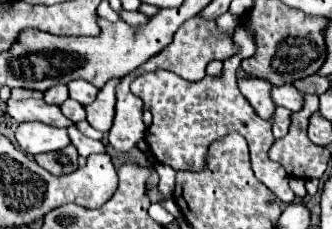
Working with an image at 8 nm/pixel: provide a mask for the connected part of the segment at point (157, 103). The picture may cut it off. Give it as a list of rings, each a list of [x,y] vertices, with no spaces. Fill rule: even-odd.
[[[244,18],[238,22],[238,26],[234,30],[234,42],[238,44],[240,52],[236,56],[224,60],[224,70],[222,70],[220,78],[206,76],[200,82],[188,82],[172,72],[156,70],[156,72],[138,76],[130,84],[132,94],[136,94],[154,116],[152,126],[146,130],[144,138],[158,162],[168,164],[174,170],[202,170],[204,154],[206,154],[208,146],[214,140],[226,136],[228,132],[240,132],[248,142],[250,164],[252,164],[256,178],[262,184],[266,184],[276,194],[276,198],[280,202],[290,204],[296,196],[288,186],[286,172],[278,162],[272,162],[268,158],[268,150],[274,144],[272,124],[268,120],[262,120],[252,110],[252,106],[240,94],[238,84],[236,84],[236,70],[238,70],[240,62],[244,58],[250,58],[252,54],[256,54],[256,36]]]

